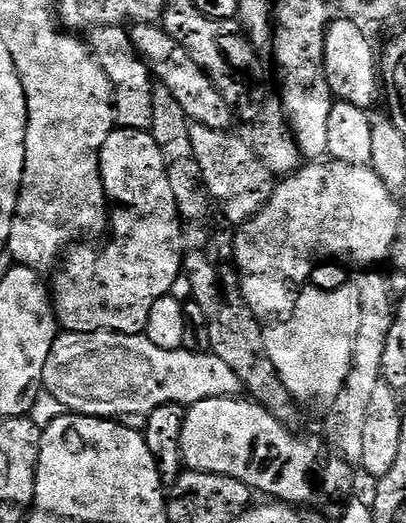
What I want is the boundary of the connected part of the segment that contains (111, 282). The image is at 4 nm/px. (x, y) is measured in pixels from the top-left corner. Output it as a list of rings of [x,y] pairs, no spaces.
[[[118,126],[109,136],[107,141],[103,141],[101,150],[101,176],[105,186],[105,197],[111,204],[111,214],[109,217],[109,227],[107,240],[109,244],[94,257],[93,263],[81,263],[81,255],[77,249],[70,250],[62,258],[55,274],[51,279],[51,302],[53,311],[57,314],[57,321],[62,332],[74,331],[75,333],[95,333],[96,331],[114,331],[120,335],[140,335],[147,325],[147,317],[151,317],[151,309],[159,297],[170,294],[174,290],[173,286],[177,283],[177,278],[183,275],[183,256],[181,254],[181,218],[177,212],[177,202],[175,192],[171,189],[171,181],[167,181],[167,165],[163,165],[163,153],[155,141],[155,137],[148,131],[139,129],[125,128]]]

